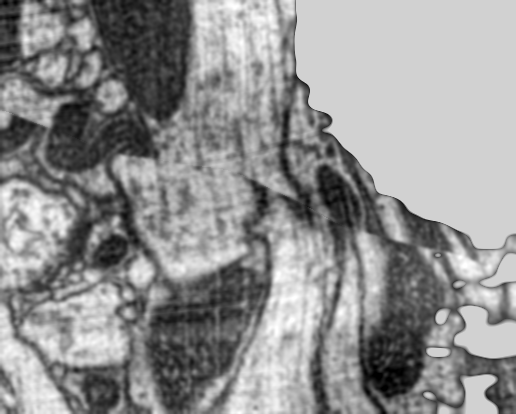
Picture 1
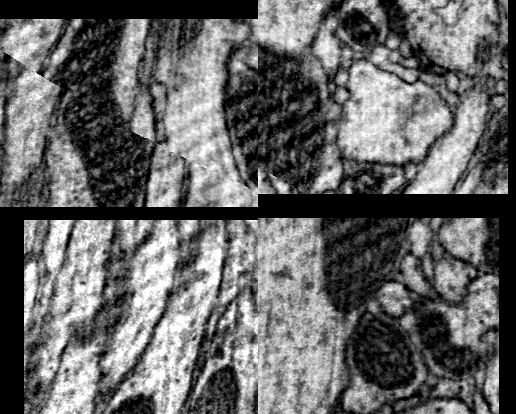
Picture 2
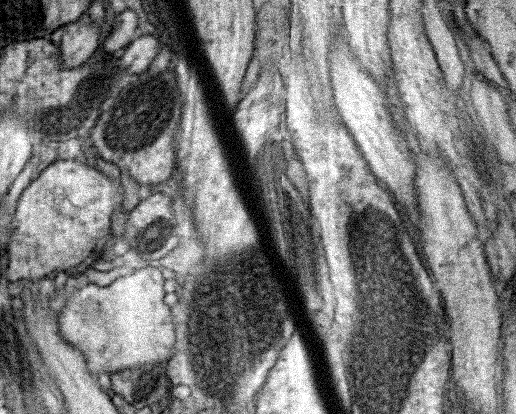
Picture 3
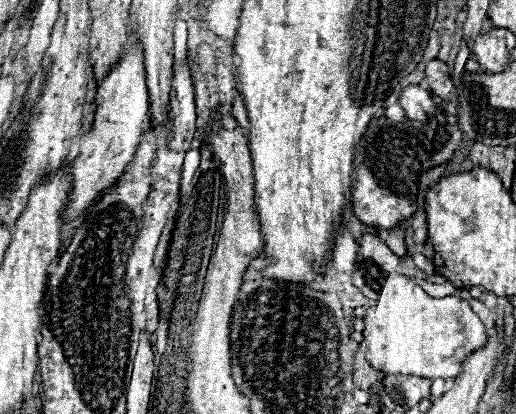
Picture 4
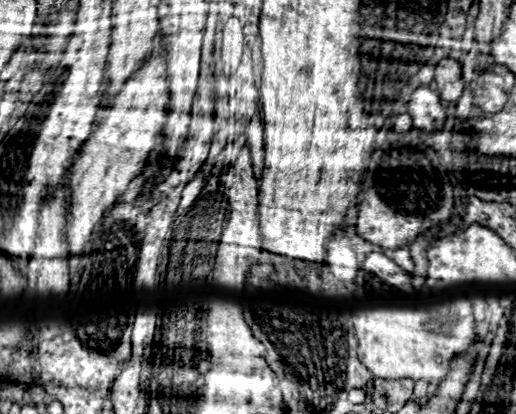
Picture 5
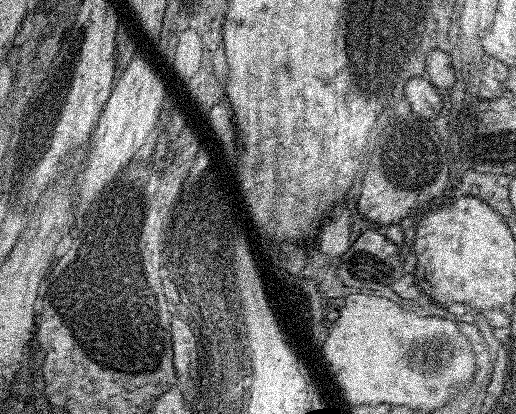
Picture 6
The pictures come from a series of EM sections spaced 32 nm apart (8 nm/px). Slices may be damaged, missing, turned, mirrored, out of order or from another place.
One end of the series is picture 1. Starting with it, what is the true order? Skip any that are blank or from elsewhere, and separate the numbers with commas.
1, 2, 3, 4, 5, 6

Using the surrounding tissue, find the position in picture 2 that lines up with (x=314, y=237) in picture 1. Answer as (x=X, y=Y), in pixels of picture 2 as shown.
(x=181, y=50)

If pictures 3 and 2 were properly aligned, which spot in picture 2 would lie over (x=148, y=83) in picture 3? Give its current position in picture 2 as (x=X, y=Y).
(x=383, y=326)

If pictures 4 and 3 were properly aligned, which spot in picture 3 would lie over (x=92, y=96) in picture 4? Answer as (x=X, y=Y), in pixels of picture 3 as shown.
(x=393, y=101)

